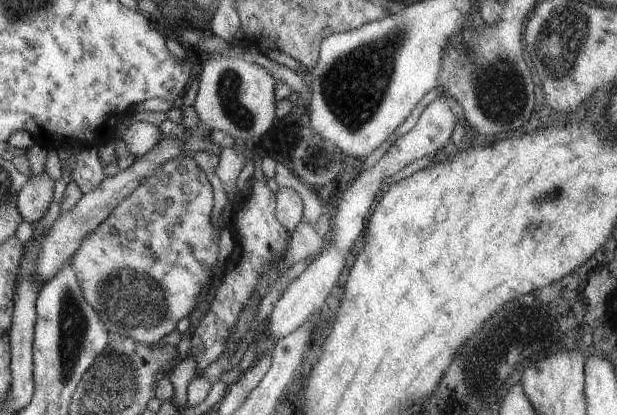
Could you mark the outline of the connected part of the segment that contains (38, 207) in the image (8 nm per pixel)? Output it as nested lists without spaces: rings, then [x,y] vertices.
[[[47,172],[31,176],[17,196],[17,208],[21,216],[33,224],[43,218],[53,200],[53,180]]]

